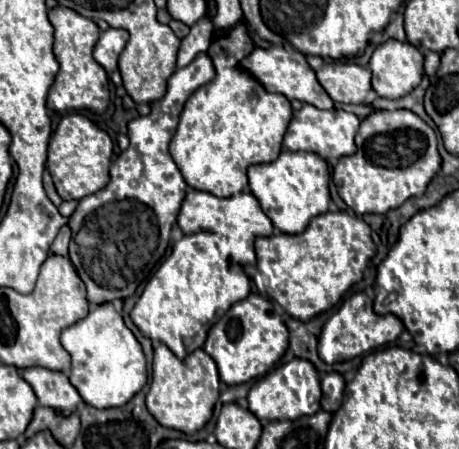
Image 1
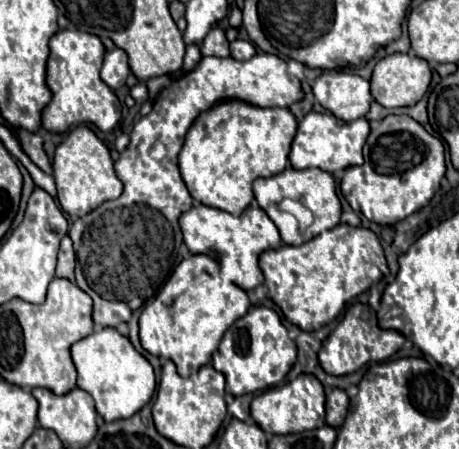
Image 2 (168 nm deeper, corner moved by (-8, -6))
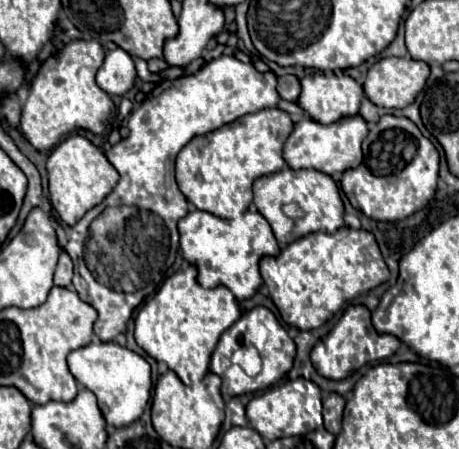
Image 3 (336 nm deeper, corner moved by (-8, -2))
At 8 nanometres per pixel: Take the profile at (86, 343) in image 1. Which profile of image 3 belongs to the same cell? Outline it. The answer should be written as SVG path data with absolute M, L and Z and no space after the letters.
M92 341L90 345L80 347L68 355L68 367L74 379L96 395L98 407L108 425L126 427L134 423L146 409L150 399L150 389L152 389L150 365L134 351L118 343Z

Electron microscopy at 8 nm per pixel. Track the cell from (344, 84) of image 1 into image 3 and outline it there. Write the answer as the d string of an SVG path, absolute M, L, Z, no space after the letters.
M312 73L308 77L300 79L300 95L296 105L302 107L312 121L318 121L322 125L330 125L342 117L356 115L360 109L360 99L362 99L362 85L356 83L352 77L346 73Z

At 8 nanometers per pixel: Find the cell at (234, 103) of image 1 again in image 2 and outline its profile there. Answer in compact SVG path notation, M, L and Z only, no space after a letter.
M240 99L214 103L196 117L180 151L180 173L190 195L208 207L240 215L254 201L252 181L286 169L296 127L290 109L264 109Z

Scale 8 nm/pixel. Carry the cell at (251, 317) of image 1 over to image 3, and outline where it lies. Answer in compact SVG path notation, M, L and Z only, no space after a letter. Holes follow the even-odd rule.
M254 307L254 309L246 311L232 327L228 327L222 333L218 345L216 345L214 353L212 353L210 371L216 373L224 381L224 385L228 387L228 393L232 397L246 395L246 393L258 393L258 391L264 391L270 385L274 385L278 379L282 379L292 369L294 355L296 355L296 345L290 339L290 335L284 331L284 327L276 321L274 313L270 309L266 309L266 307ZM242 345L254 345L258 349L260 357L262 357L262 371L256 377L248 377L238 365L230 363L232 353Z

